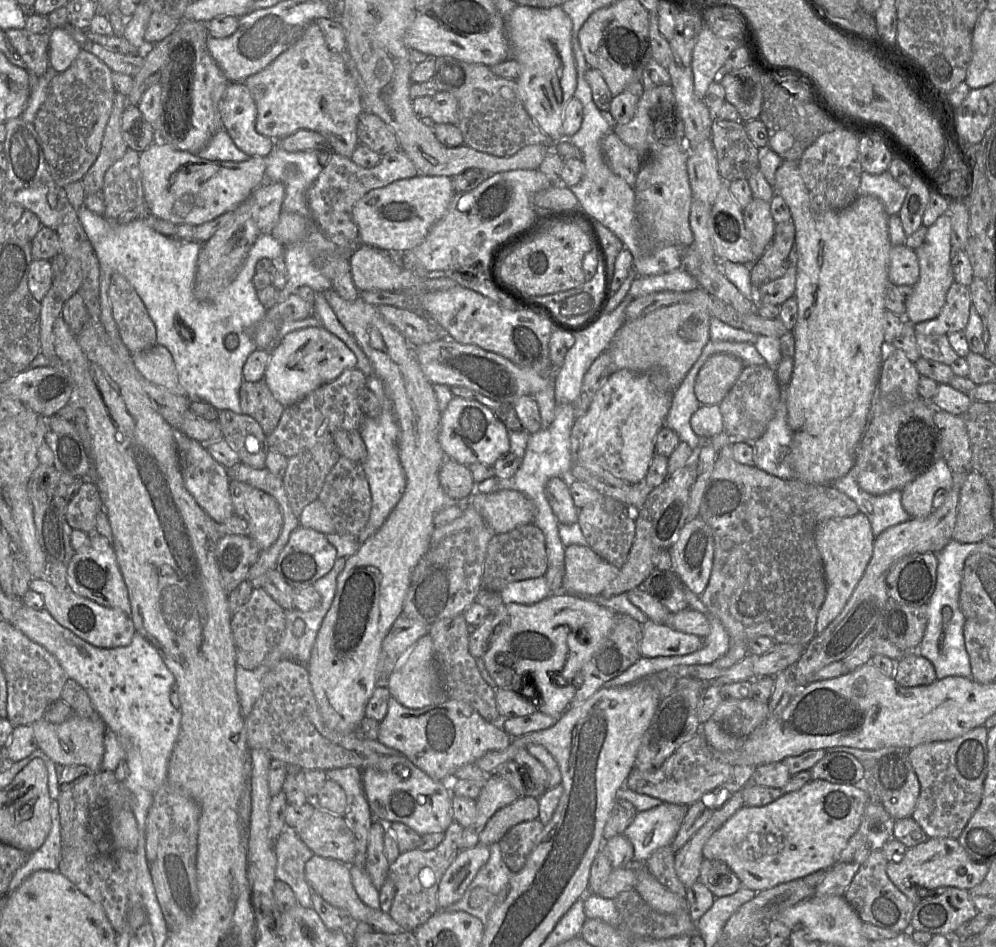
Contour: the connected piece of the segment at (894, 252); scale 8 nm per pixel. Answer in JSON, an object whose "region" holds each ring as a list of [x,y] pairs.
{"region":[[[904,244],[892,246],[889,259],[889,282],[895,286],[914,286],[919,279],[919,261],[915,250]]]}

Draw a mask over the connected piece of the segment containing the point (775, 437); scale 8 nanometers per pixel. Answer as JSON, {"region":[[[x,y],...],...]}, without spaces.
{"region":[[[782,390],[781,400],[773,419],[767,426],[766,432],[752,443],[754,465],[764,472],[783,480],[795,479],[794,473],[790,467],[791,442],[792,435],[787,422],[787,406],[784,398],[784,390]]]}

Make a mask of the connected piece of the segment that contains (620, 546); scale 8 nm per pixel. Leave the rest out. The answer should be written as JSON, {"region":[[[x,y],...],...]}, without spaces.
{"region":[[[589,503],[579,509],[577,524],[588,547],[617,568],[623,566],[635,539],[634,519],[609,513],[599,503]]]}

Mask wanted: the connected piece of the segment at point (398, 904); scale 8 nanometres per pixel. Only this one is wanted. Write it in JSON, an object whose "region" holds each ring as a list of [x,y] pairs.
{"region":[[[453,822],[444,833],[443,841],[433,850],[422,851],[416,848],[400,853],[399,857],[389,866],[387,879],[391,879],[396,888],[389,915],[404,931],[414,931],[440,910],[437,904],[439,883],[445,871],[462,851],[460,840],[463,835],[463,828],[458,823]]]}

